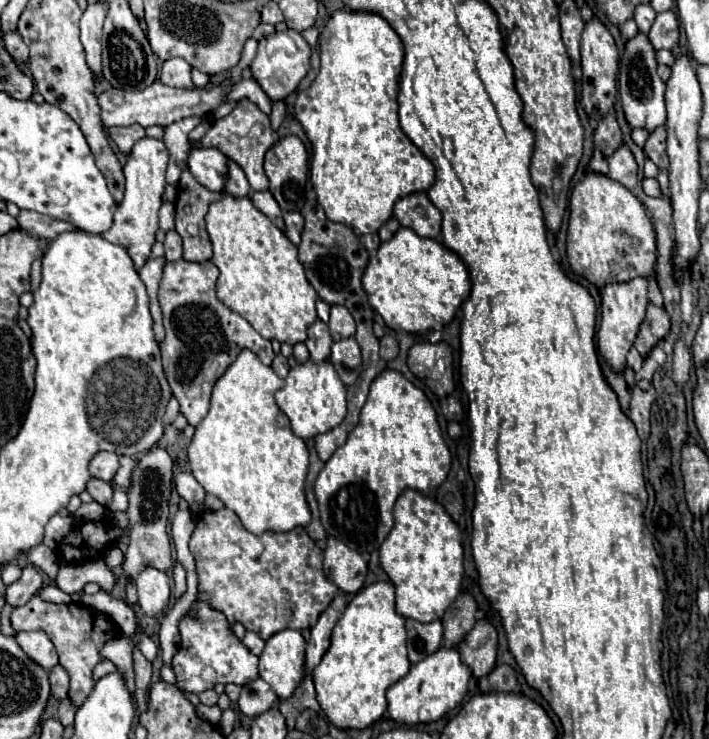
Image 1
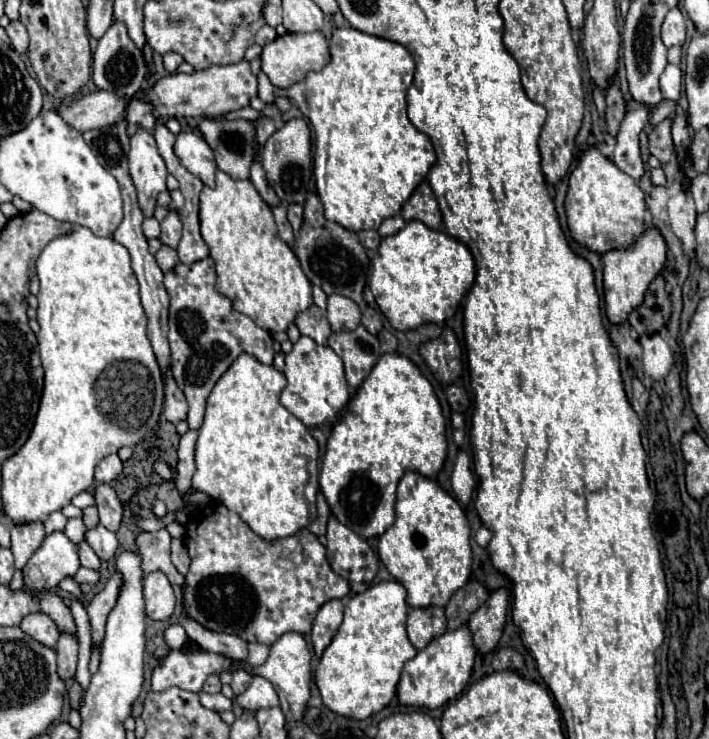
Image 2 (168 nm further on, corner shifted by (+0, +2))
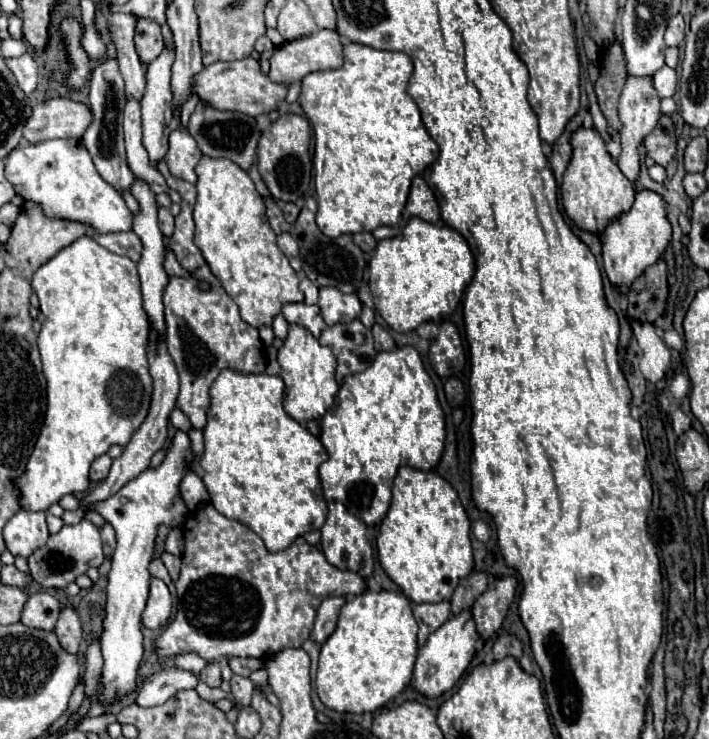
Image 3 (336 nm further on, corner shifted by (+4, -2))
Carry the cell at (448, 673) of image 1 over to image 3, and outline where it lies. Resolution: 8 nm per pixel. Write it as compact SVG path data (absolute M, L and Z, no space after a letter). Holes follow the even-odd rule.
M462 610L460 614L450 616L436 632L428 636L426 644L420 648L416 666L414 666L414 686L420 692L424 692L428 698L440 696L442 692L450 690L466 672L476 650L474 648L476 640L478 640L478 632L476 632L476 624L470 610Z

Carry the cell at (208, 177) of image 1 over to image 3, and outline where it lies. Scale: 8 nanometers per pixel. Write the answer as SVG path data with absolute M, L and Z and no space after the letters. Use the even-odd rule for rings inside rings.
M174 130L170 134L170 150L166 154L166 164L168 170L174 178L186 180L186 182L196 182L196 164L200 162L202 152L198 150L194 138L186 130Z

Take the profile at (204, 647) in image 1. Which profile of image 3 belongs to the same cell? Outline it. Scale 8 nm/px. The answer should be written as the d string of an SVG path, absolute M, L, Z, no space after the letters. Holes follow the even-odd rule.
M164 668L154 676L150 676L146 684L142 684L136 696L136 704L142 708L160 706L168 698L172 698L178 690L196 688L196 684L198 684L198 678L194 674L180 668Z

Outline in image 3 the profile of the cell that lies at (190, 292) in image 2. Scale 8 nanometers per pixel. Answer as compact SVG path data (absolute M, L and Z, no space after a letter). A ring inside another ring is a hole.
M208 264L192 272L192 278L172 276L164 290L164 306L166 346L180 376L180 396L176 400L176 408L190 418L192 428L204 428L206 412L210 408L208 390L216 376L226 368L242 374L262 374L266 368L264 346L260 346L258 330L240 318L238 306L226 294L218 278L210 272ZM200 280L210 282L212 290L202 292L198 288ZM248 356L252 362L248 362Z

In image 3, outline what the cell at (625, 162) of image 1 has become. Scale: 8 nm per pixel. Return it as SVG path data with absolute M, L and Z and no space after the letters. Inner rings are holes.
M628 76L624 90L620 94L620 102L618 102L618 110L620 110L620 122L622 122L622 154L618 160L618 168L622 170L622 174L634 182L638 178L638 144L644 140L646 134L650 134L650 130L654 130L656 122L660 120L660 98L658 92L652 84L652 76Z

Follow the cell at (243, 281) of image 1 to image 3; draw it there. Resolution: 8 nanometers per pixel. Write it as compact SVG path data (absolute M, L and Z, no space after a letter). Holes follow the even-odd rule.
M202 156L202 160L196 166L198 174L198 198L194 204L194 224L196 224L196 236L194 242L204 254L212 274L222 282L228 296L238 304L240 316L244 322L248 322L254 328L270 326L274 316L280 314L282 306L286 302L302 302L302 292L298 288L298 276L292 270L288 258L280 252L276 244L276 234L272 232L268 218L266 218L266 206L262 196L256 192L254 182L250 180L248 172L242 170L238 164L234 164L228 158L210 158Z

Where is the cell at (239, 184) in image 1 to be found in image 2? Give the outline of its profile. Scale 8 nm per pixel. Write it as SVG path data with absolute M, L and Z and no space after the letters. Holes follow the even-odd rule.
M206 118L200 124L200 132L214 150L218 170L226 172L234 180L250 178L250 164L254 152L254 126L250 120Z

